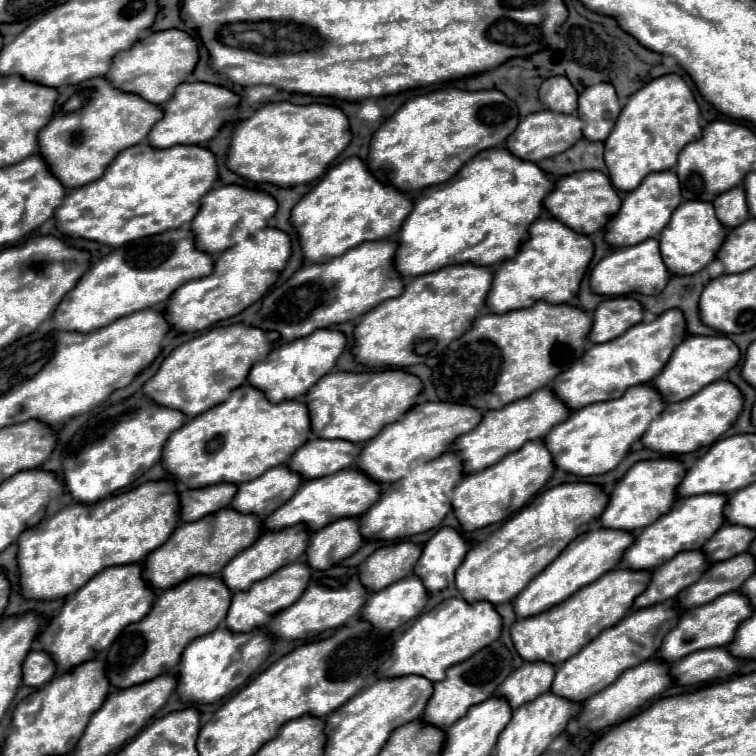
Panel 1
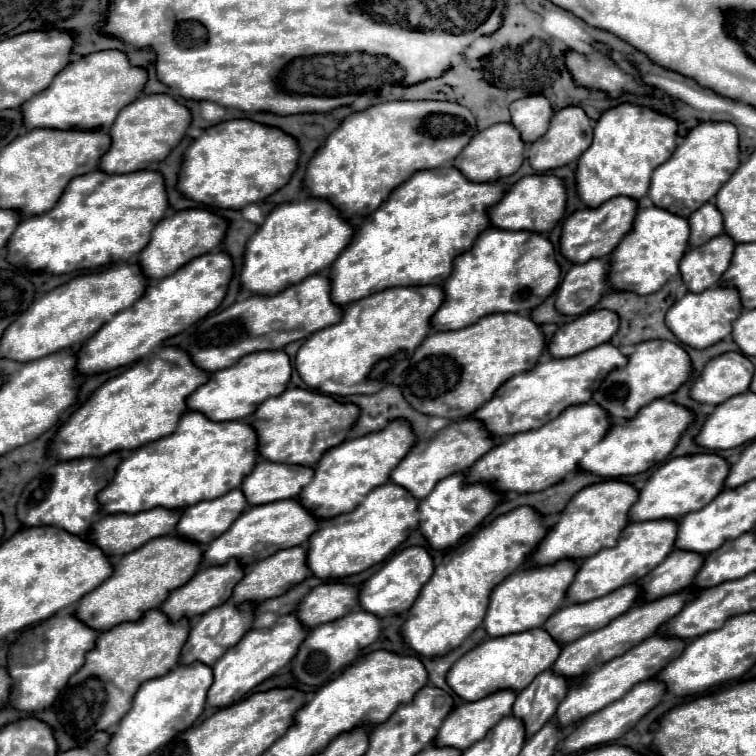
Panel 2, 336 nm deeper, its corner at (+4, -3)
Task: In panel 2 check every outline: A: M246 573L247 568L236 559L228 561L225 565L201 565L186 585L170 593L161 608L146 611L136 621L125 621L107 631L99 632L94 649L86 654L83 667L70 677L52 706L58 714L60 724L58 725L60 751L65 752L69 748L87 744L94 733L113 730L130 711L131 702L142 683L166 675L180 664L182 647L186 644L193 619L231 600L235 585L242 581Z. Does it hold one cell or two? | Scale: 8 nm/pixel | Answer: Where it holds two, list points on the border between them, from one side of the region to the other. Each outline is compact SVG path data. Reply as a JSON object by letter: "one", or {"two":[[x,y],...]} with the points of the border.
{"A":{"two":[[161,607],[173,620],[182,616],[187,616],[192,620]]}}

